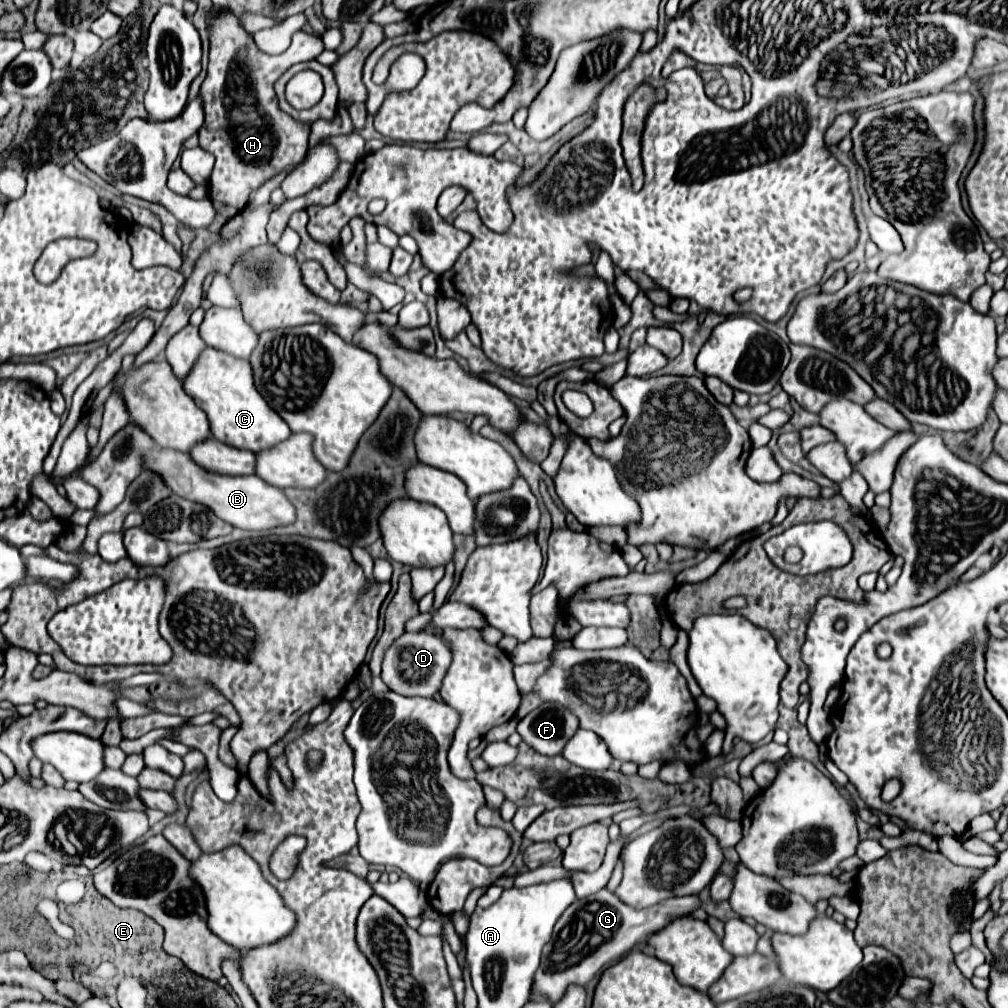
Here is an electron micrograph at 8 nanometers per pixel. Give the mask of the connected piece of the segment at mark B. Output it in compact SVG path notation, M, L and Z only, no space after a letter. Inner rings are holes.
M161 447L155 451L149 451L145 455L145 469L157 471L165 479L165 483L173 489L173 493L177 493L179 497L207 505L209 509L213 509L217 513L219 519L223 519L225 523L231 523L233 527L239 527L239 529L267 531L267 529L291 525L297 519L295 507L287 499L287 495L281 489L261 481L257 475L253 475L253 477L211 475L205 469L197 467L187 453L167 451Z

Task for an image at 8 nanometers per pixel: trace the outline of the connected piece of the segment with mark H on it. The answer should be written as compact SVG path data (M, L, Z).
M213 7L209 11L207 29L209 29L211 51L209 51L207 77L201 85L201 97L205 101L205 123L199 131L199 147L215 155L215 167L209 177L209 193L211 193L209 197L215 203L215 207L217 207L217 203L227 207L227 209L217 209L217 221L211 227L211 231L219 233L223 223L245 207L245 201L253 189L263 185L265 179L271 179L277 173L285 171L289 165L299 165L307 157L311 125L307 121L297 121L279 109L279 101L277 101L273 85L291 65L317 59L325 47L323 47L323 41L319 35L297 31L293 35L287 51L283 51L281 55L267 55L255 45L253 33L249 33L243 27L241 17L229 9L221 9L221 7Z

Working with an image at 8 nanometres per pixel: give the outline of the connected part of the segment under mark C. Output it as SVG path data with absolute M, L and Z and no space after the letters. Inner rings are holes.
M207 347L193 371L183 381L183 387L207 413L213 437L225 445L259 453L291 437L289 425L267 405L267 401L255 389L251 363L245 359L237 359L233 355L225 355L223 351Z

